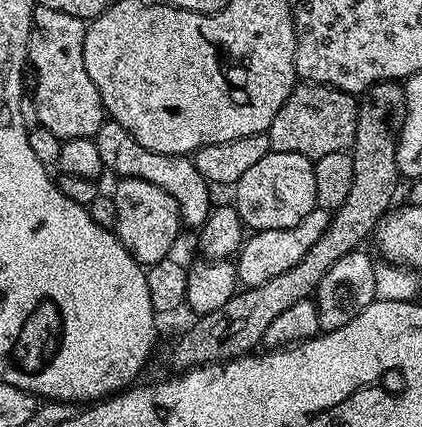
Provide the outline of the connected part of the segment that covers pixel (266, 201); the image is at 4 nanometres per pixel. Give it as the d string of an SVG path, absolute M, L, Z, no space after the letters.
M270 149L263 160L239 176L235 193L235 205L241 223L250 231L274 230L275 228L295 228L303 216L312 210L318 209L315 200L315 172L313 171L314 159L303 156L299 152L279 152Z

